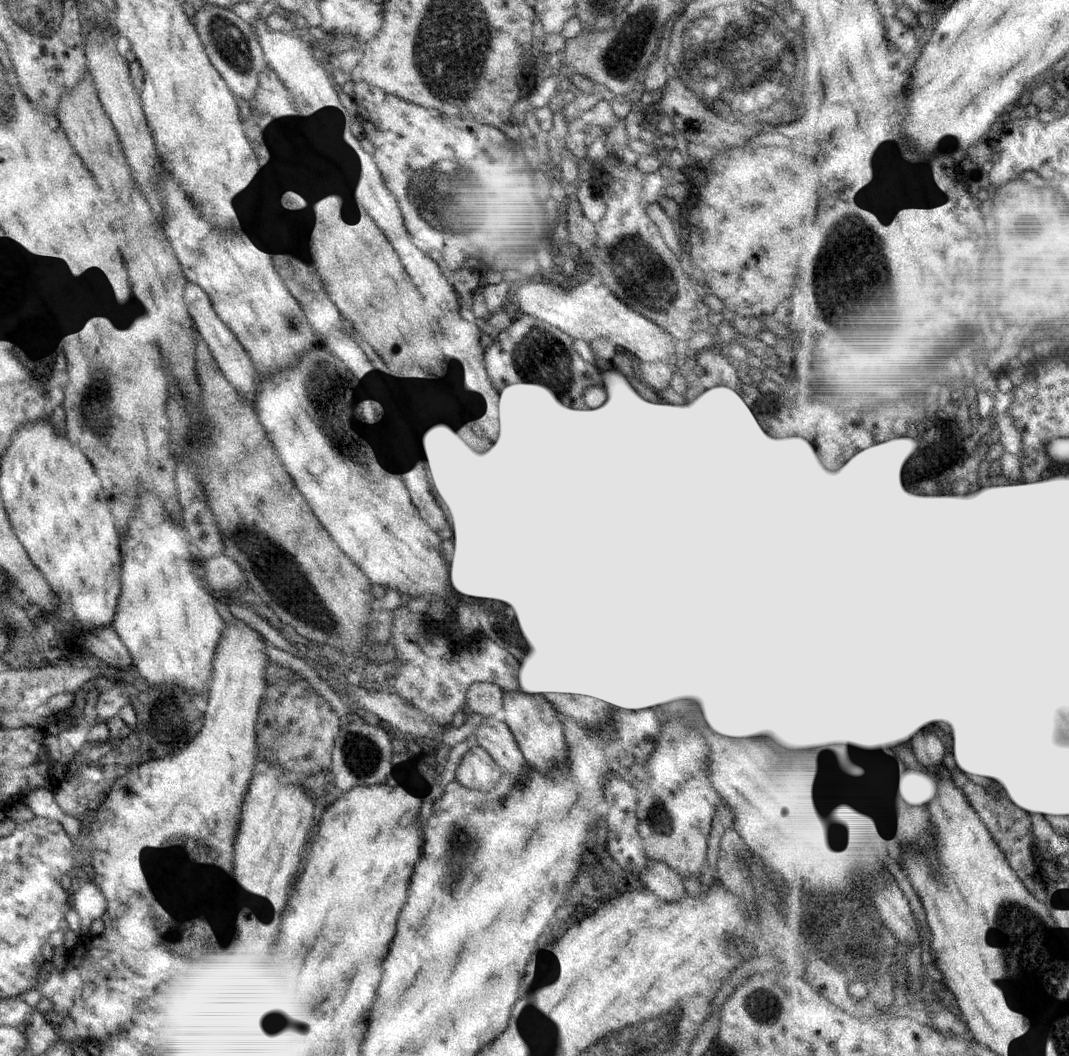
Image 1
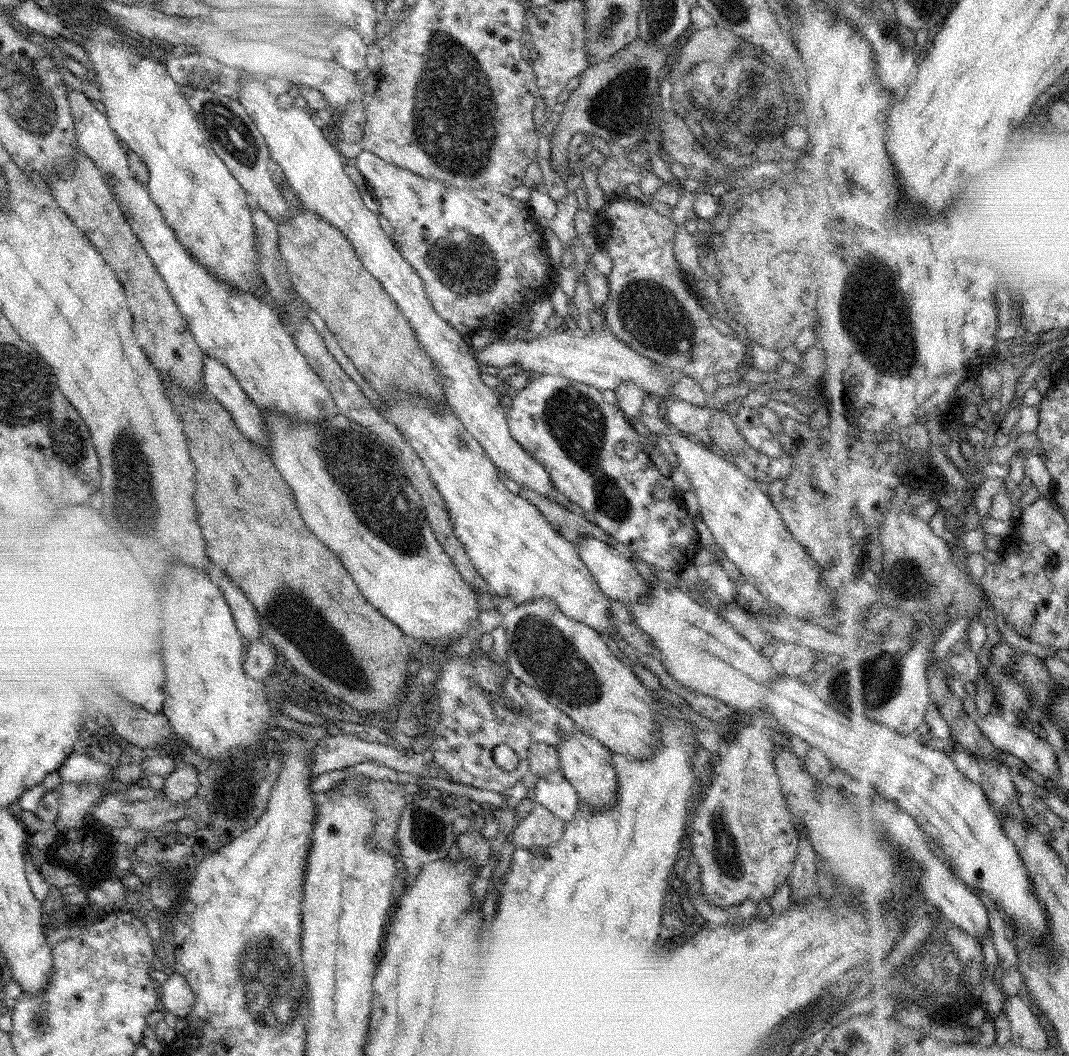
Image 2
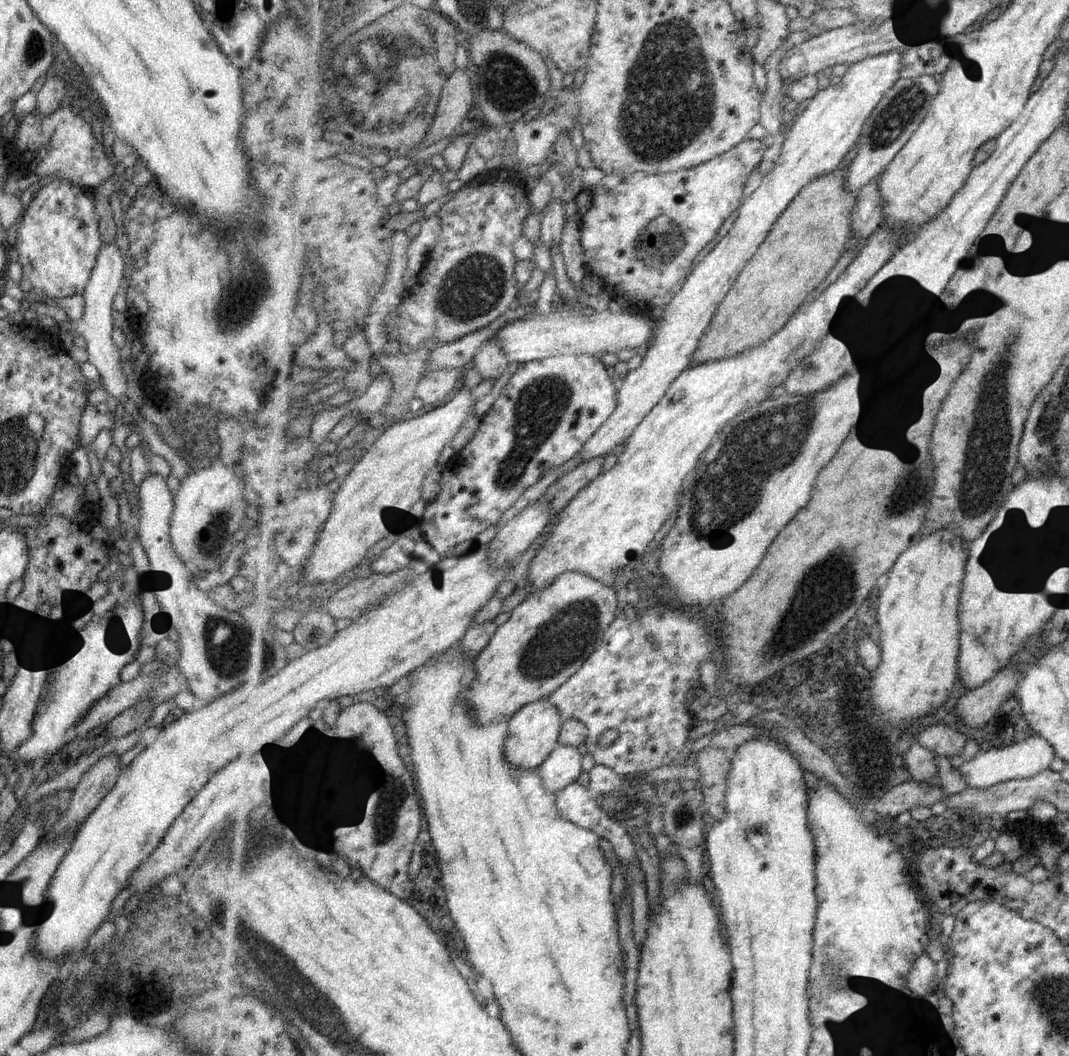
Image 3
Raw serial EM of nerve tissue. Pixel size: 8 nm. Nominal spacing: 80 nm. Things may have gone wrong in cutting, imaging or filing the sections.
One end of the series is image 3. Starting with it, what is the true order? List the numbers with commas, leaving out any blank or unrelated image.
3, 2, 1

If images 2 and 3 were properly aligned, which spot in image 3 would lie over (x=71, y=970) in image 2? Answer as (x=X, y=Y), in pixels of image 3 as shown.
(x=1034, y=960)

